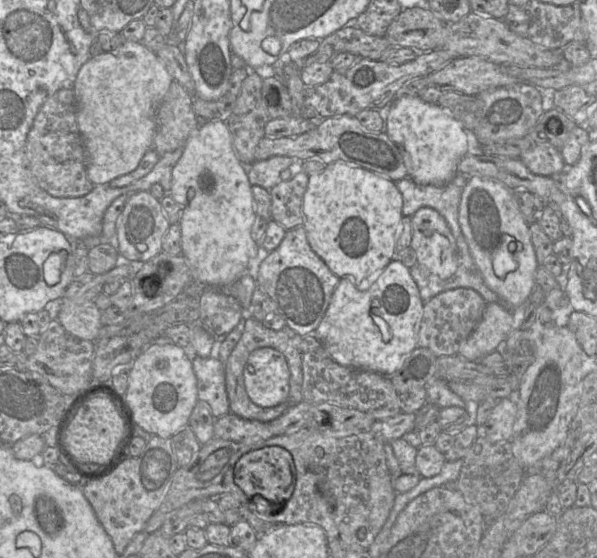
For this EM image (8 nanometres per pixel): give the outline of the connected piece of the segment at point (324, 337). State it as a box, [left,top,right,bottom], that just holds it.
[314,259,424,378]

